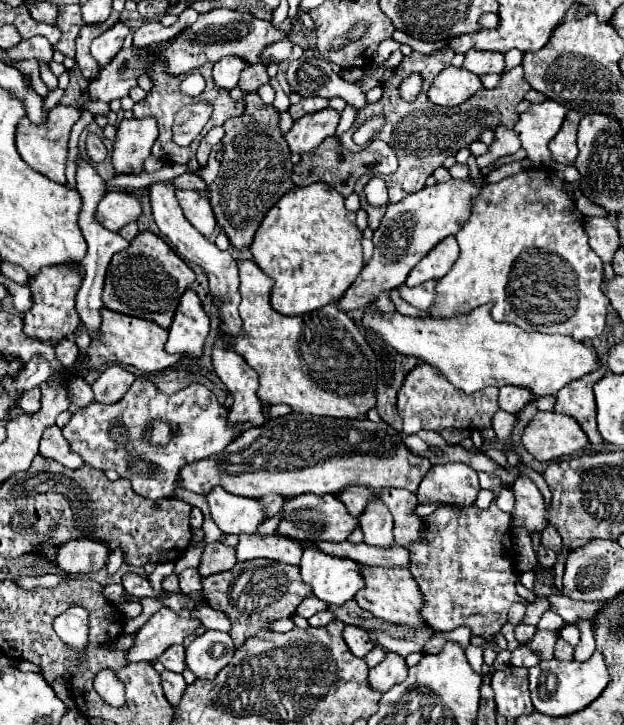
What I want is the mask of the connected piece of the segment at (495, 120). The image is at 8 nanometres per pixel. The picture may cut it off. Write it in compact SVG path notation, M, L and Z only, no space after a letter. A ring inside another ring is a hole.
M438 51L434 55L422 55L422 53L412 53L408 57L402 59L398 73L392 75L390 79L386 79L382 83L384 87L384 95L378 103L368 103L368 107L364 107L358 112L354 125L342 133L338 139L340 143L350 149L350 151L362 151L362 147L358 147L352 141L352 133L356 131L362 124L366 123L366 119L370 119L374 115L382 115L386 118L384 129L376 135L382 141L386 141L398 155L400 167L394 175L386 177L386 187L388 187L388 195L390 195L390 203L398 203L402 201L406 195L412 195L420 189L426 187L426 179L434 173L434 169L438 169L442 165L442 161L450 155L456 155L456 151L460 147L468 147L472 141L478 139L478 135L484 129L496 129L498 123L506 125L508 129L514 127L514 123L518 121L516 115L516 105L522 101L524 93L530 91L528 81L524 81L524 71L522 65L508 69L502 73L500 83L494 89L482 89L480 93L474 93L468 101L464 101L464 105L458 107L436 107L428 101L426 97L426 89L432 85L432 79L450 65L450 59L454 57L454 53L450 51ZM410 73L418 73L422 77L422 91L416 97L416 101L408 103L400 97L400 83L410 75Z

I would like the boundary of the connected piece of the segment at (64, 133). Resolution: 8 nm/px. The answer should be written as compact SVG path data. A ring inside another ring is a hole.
M56 105L50 113L48 113L48 121L44 121L44 125L32 125L32 121L28 121L28 117L24 117L20 121L20 125L16 127L16 149L20 153L20 157L38 173L50 177L56 183L66 183L66 155L68 155L68 137L70 137L70 129L72 125L78 121L80 113L76 109L66 109L62 105Z

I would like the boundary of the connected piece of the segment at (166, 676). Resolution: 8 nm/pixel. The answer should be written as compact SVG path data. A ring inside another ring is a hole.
M162 671L160 673L160 679L162 679L162 689L164 689L164 697L168 699L170 705L178 705L180 703L180 697L186 689L186 681L182 675L178 673L172 673L172 671Z

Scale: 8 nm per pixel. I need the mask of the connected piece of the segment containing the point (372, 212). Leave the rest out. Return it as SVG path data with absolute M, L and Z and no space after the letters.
M364 203L364 205L360 205L360 209L368 213L368 227L370 227L372 231L378 229L378 225L380 225L380 221L382 221L382 217L384 217L386 207L372 207L372 205Z

